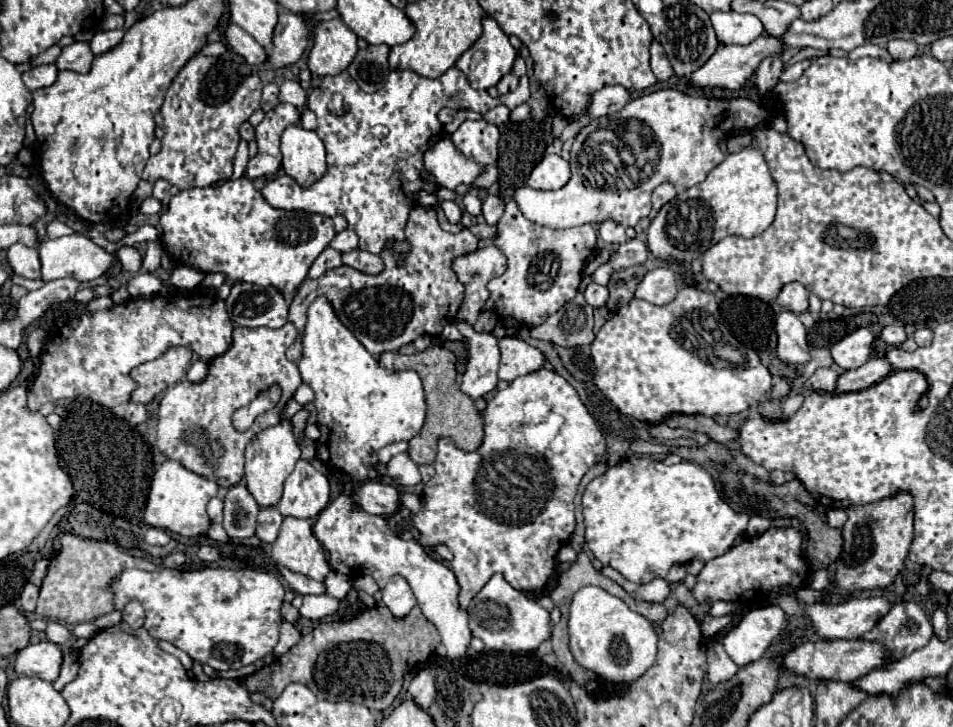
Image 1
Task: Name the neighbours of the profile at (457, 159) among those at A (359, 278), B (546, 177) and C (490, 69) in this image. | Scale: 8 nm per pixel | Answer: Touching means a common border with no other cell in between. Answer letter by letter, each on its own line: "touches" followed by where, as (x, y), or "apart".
A: apart
B: apart
C: apart

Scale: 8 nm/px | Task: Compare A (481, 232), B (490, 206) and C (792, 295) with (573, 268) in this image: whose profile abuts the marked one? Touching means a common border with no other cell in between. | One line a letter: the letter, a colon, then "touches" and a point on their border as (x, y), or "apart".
A: touches (496, 233)
B: touches (502, 213)
C: apart

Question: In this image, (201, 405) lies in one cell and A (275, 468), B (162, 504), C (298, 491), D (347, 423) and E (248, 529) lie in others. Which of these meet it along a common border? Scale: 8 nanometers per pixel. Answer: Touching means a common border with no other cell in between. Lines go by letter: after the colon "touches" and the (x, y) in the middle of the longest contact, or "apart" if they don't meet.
A: touches (250, 440)
B: touches (194, 472)
C: apart
D: touches (299, 372)
E: touches (232, 486)

